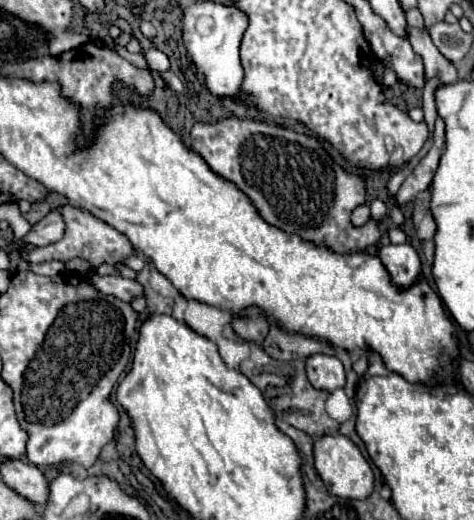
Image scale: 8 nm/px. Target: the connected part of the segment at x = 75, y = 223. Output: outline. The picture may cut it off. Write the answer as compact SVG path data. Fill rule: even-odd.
M63 206L61 214L63 214L65 224L67 224L65 238L55 242L55 244L35 248L33 252L27 252L27 258L23 258L25 262L41 264L41 262L47 262L47 260L67 262L71 258L83 258L85 262L89 262L91 266L97 268L101 264L123 264L129 256L135 254L135 248L133 248L133 244L129 242L129 238L125 234L117 232L113 226L109 226L107 222L95 218L93 214L83 212L81 208L73 208L73 206Z

